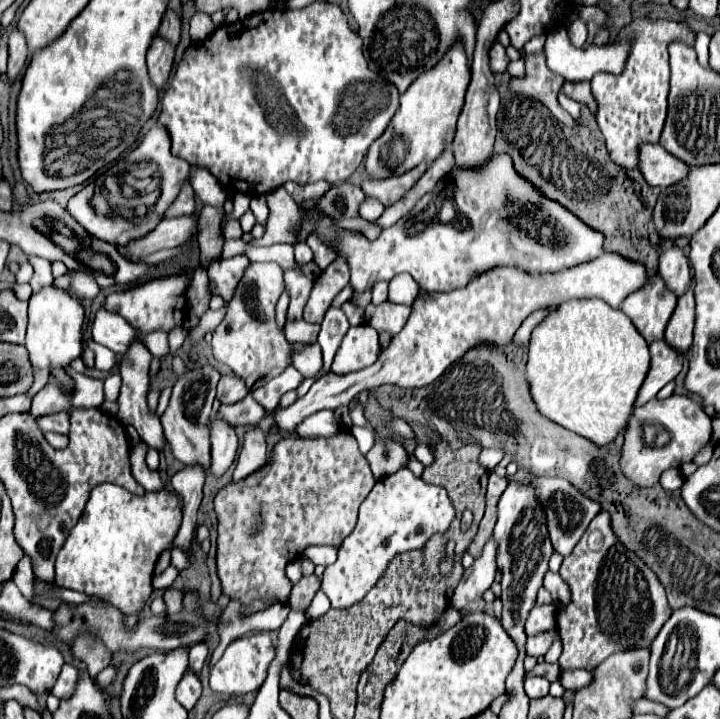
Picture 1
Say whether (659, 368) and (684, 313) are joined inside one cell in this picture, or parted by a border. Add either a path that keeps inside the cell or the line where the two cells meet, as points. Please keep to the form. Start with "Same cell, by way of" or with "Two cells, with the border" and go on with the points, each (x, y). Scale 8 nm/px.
Two cells, with the border (663, 340), (670, 347), (672, 347), (673, 350), (676, 350), (681, 356), (684, 357)

